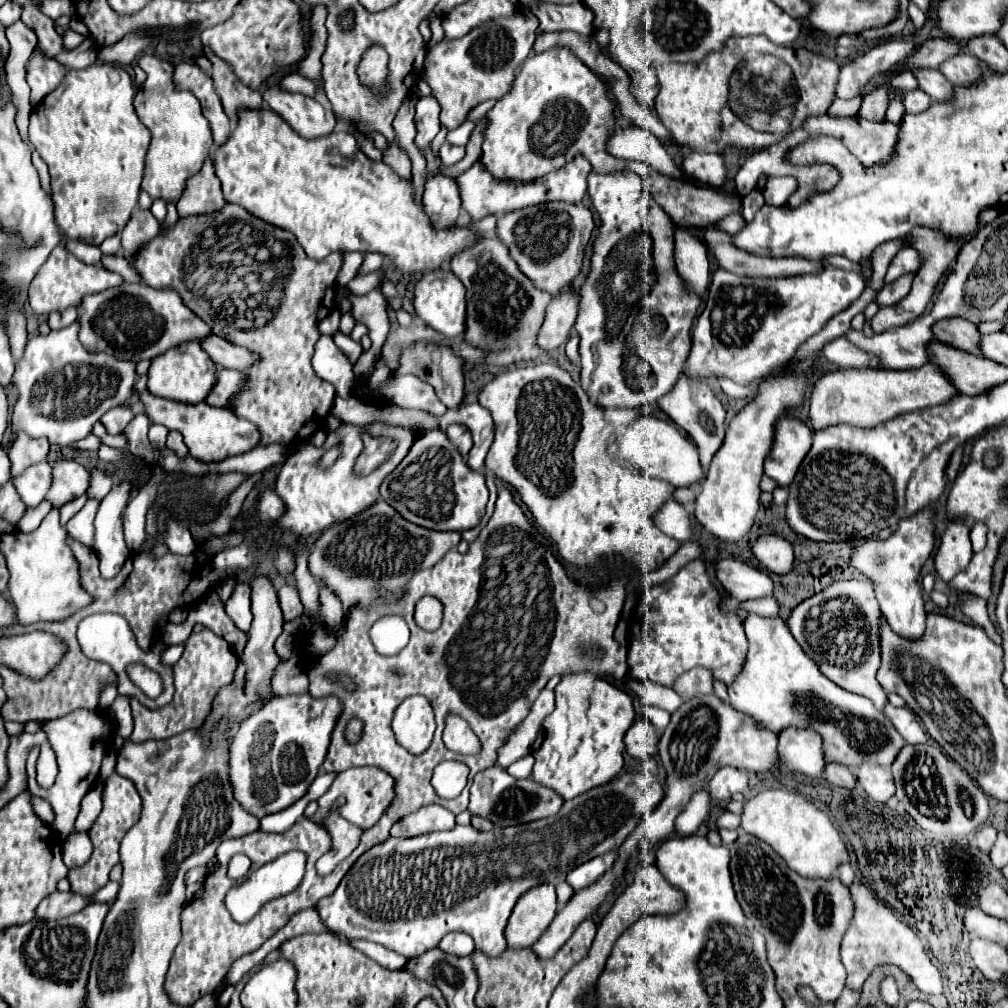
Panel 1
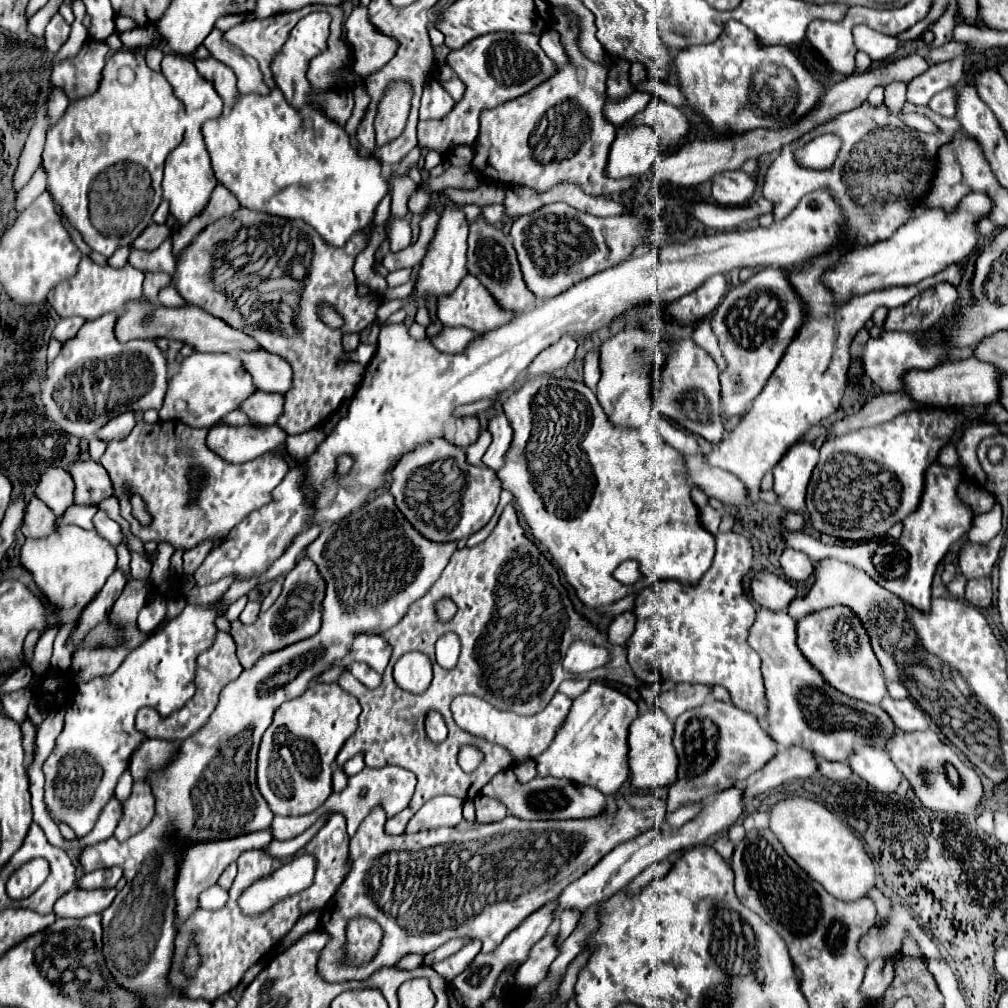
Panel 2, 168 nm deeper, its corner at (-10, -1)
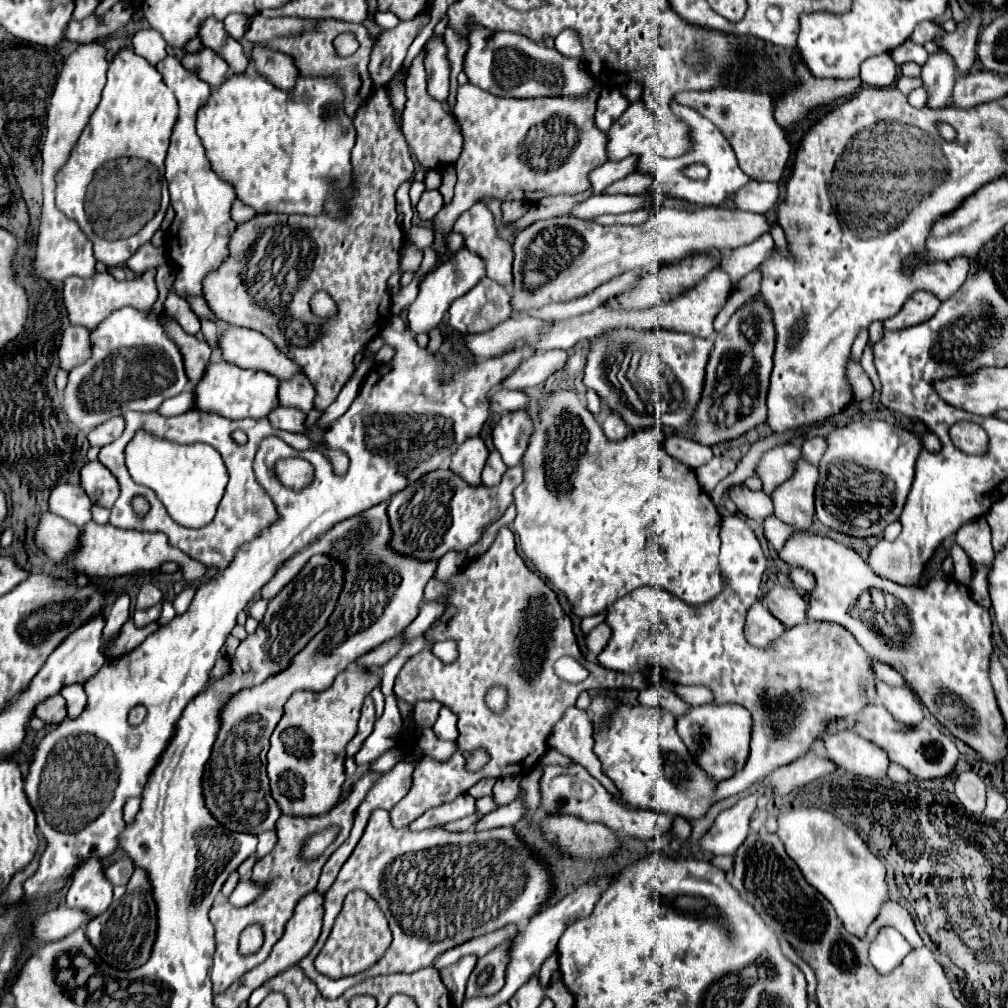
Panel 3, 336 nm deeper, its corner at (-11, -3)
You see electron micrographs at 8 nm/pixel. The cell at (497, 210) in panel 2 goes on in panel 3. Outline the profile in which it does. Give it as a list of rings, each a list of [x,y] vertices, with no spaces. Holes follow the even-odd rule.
[[[506,202],[506,204],[502,204],[502,212],[504,212],[504,216],[502,216],[504,222],[514,222],[514,220],[522,218],[528,212],[528,208],[524,202]]]

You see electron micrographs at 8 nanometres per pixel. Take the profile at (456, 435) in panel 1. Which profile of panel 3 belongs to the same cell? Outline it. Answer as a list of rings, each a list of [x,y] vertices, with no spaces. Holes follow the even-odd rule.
[[[492,452],[486,460],[486,466],[484,466],[484,472],[482,472],[482,484],[484,486],[496,486],[502,478],[502,474],[506,472],[506,464],[502,462],[500,454],[498,452]]]

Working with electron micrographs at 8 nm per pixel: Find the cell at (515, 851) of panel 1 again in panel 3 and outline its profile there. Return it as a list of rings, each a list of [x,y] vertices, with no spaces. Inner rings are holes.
[[[374,810],[364,830],[364,836],[360,838],[352,856],[340,868],[336,882],[324,894],[322,934],[318,942],[314,944],[314,948],[308,952],[308,956],[302,958],[298,965],[314,981],[324,997],[336,999],[346,988],[366,978],[380,976],[380,974],[392,974],[392,972],[406,972],[406,974],[416,972],[420,968],[432,966],[436,956],[440,956],[442,952],[462,942],[468,942],[472,938],[484,936],[486,932],[504,928],[506,924],[520,924],[520,920],[524,922],[532,918],[532,914],[540,912],[542,904],[550,898],[550,894],[552,894],[552,884],[550,884],[548,870],[544,868],[544,864],[540,864],[530,854],[528,846],[516,836],[512,828],[494,828],[486,832],[454,832],[454,834],[442,828],[432,828],[424,832],[412,832],[408,828],[396,830],[390,824],[390,816],[386,810]],[[352,890],[364,890],[376,902],[386,902],[384,914],[392,930],[392,944],[388,946],[385,956],[372,968],[360,974],[354,974],[354,976],[344,976],[344,978],[334,980],[320,974],[312,962],[332,930],[332,922],[336,914],[340,912],[344,896]]]

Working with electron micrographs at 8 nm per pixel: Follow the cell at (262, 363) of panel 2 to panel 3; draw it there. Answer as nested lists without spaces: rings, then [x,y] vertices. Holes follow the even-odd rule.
[[[304,374],[292,378],[290,382],[280,382],[280,404],[282,406],[298,408],[304,414],[308,414],[314,408],[314,396],[316,396],[316,390]]]

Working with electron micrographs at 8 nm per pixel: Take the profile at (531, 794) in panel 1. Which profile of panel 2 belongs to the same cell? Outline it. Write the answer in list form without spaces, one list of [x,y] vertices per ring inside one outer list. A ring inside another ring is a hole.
[[[507,768],[499,774],[495,774],[491,778],[491,782],[487,786],[483,786],[483,796],[495,798],[501,804],[505,804],[505,808],[509,810],[509,814],[513,814],[515,818],[523,818],[523,820],[567,820],[567,818],[587,818],[593,814],[599,814],[607,808],[607,800],[605,796],[595,790],[595,788],[587,788],[587,786],[579,786],[573,784],[565,778],[533,778],[527,784],[521,784],[513,770]]]

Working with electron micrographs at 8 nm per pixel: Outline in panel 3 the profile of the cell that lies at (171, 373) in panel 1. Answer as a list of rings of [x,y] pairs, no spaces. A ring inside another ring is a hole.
[[[230,362],[208,364],[204,378],[194,388],[196,408],[218,412],[234,420],[236,418],[266,418],[266,414],[270,414],[276,406],[280,406],[278,386],[280,386],[280,380],[262,370],[246,370]]]

